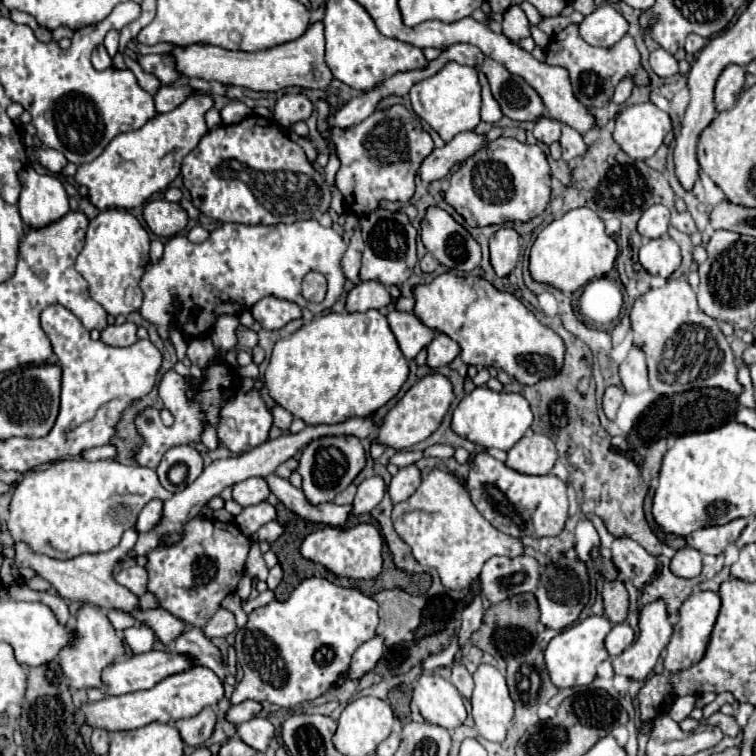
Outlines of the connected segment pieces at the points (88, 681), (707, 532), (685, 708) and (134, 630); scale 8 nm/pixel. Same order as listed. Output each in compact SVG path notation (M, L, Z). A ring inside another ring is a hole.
M85 604L77 612L77 624L75 624L75 644L69 648L63 648L59 652L59 664L65 672L65 676L71 680L71 686L77 690L89 690L89 688L103 688L101 686L101 674L105 666L111 666L117 658L125 656L123 640L117 636L115 628L107 620L105 612L93 604Z
M737 518L723 526L707 526L695 530L685 540L691 548L699 550L701 554L721 554L729 544L733 544L739 538L745 526L747 526L747 518Z
M687 694L687 696L677 696L677 698L673 700L673 704L671 704L669 716L671 716L675 722L681 722L681 720L685 720L685 718L691 714L693 708L695 708L695 696L691 696L691 694Z
M141 624L141 626L131 626L127 630L123 630L123 638L125 642L129 644L129 648L135 652L135 654L143 654L143 652L149 652L153 648L153 642L155 642L155 634L149 630L149 626Z

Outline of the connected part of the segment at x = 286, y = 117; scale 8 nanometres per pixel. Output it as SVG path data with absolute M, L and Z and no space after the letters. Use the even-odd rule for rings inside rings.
M285 94L277 100L275 110L273 110L273 120L287 128L293 126L301 120L307 120L313 112L313 104L307 100L307 96L303 94Z

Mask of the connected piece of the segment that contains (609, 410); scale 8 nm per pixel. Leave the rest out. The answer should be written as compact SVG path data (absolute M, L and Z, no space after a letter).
M607 386L605 396L603 396L603 410L605 410L607 418L611 418L611 420L615 418L617 408L619 408L623 396L625 396L625 392L619 386Z

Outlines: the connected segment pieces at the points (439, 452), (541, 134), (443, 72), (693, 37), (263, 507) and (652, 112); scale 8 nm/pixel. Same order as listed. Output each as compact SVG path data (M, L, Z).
M435 444L423 450L423 456L437 456L437 458L451 458L453 454L455 454L455 448L447 444Z
M543 116L543 118L539 118L539 120L535 122L533 136L535 136L539 142L543 142L543 144L549 146L549 144L557 142L559 136L561 136L561 122Z
M447 62L435 76L413 84L413 88L409 90L409 98L415 114L425 120L445 142L453 140L459 132L473 130L481 122L481 86L477 80L477 70L471 66Z
M689 34L687 36L687 42L685 42L685 50L687 50L687 54L699 54L701 52L701 48L705 46L705 38L701 38L699 34Z
M259 502L257 506L247 506L241 510L239 516L235 516L235 524L247 536L257 532L263 524L267 524L271 520L275 520L275 508L269 502Z
M651 102L627 106L615 124L613 138L631 158L651 158L671 130L671 118Z

